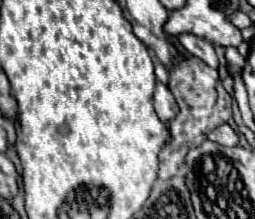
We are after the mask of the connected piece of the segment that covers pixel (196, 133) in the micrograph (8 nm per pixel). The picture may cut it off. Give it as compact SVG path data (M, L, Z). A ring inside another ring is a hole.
M183 57L177 65L169 69L169 89L179 105L179 113L175 119L169 121L171 141L159 153L161 179L169 179L171 175L175 175L179 163L185 161L187 151L199 147L207 139L209 131L213 131L221 123L227 123L227 119L231 117L233 103L233 97L221 87L219 73L207 63L203 63L199 57Z

